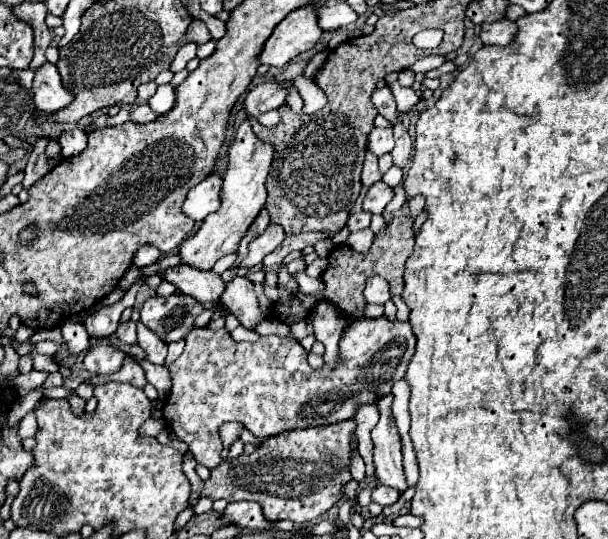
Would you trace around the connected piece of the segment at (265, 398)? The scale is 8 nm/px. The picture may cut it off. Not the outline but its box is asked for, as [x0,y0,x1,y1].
[164,315,414,469]

